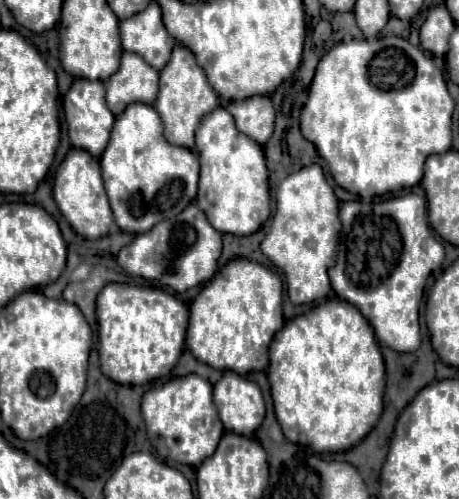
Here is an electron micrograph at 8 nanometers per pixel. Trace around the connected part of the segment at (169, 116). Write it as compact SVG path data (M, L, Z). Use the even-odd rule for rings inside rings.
M178 43L172 49L170 61L160 71L160 91L158 91L158 97L154 103L154 107L160 113L162 123L164 123L166 141L172 145L194 149L194 133L196 133L202 117L208 115L210 111L214 111L218 105L220 105L218 95L210 87L202 67L196 63L194 53Z

